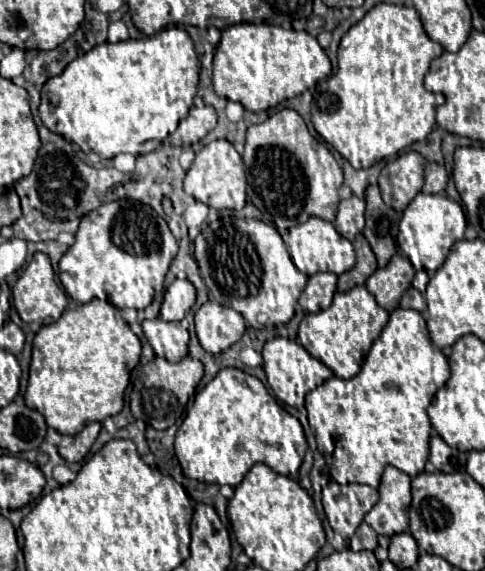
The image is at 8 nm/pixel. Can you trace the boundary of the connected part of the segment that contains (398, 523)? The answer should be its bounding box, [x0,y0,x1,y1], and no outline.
[364,466,410,536]

